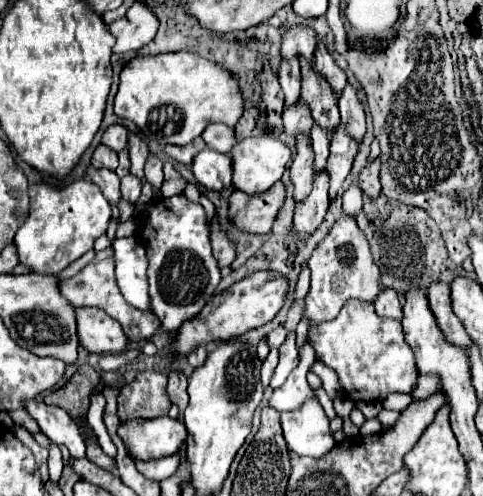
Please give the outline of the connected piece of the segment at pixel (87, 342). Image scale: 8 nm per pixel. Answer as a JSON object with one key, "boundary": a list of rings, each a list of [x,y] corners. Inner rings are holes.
{"boundary":[[[78,309],[78,337],[80,345],[90,353],[120,353],[126,349],[128,339],[120,323],[114,323],[102,309]]]}

